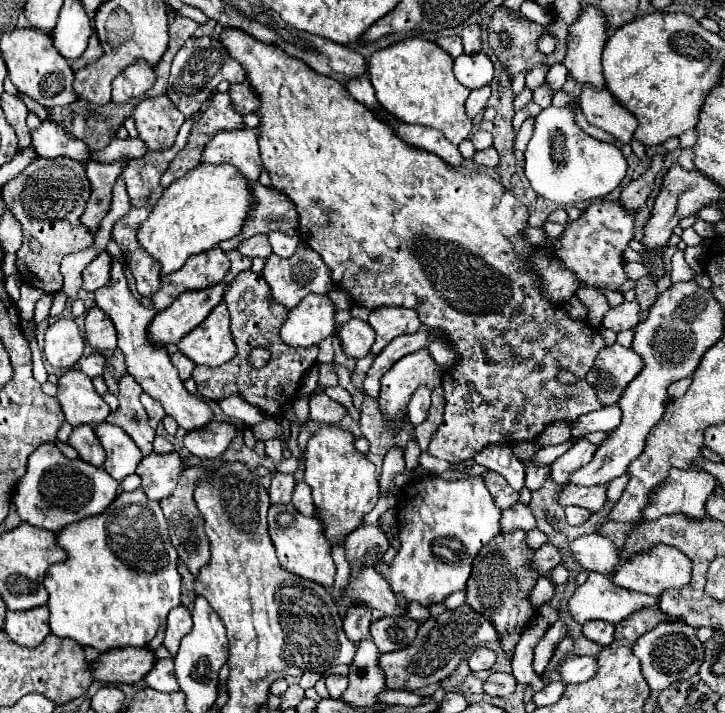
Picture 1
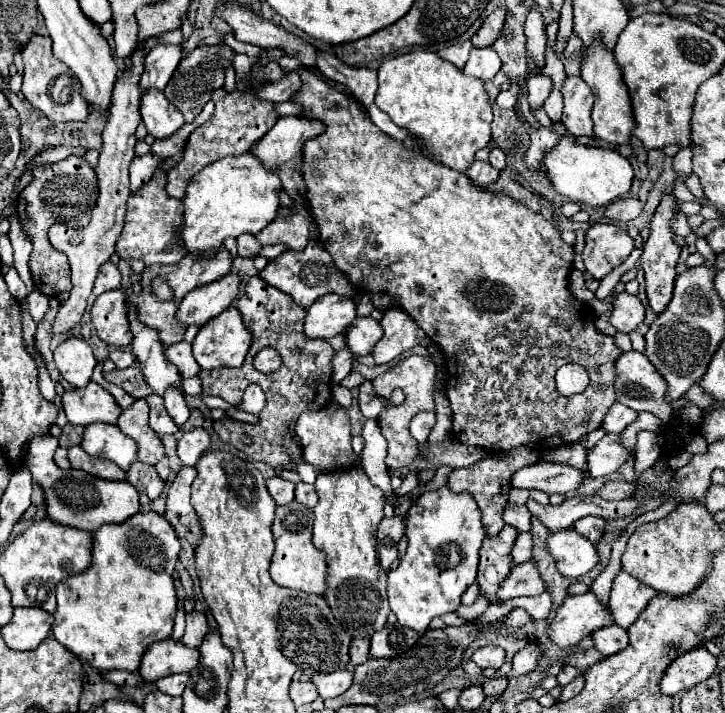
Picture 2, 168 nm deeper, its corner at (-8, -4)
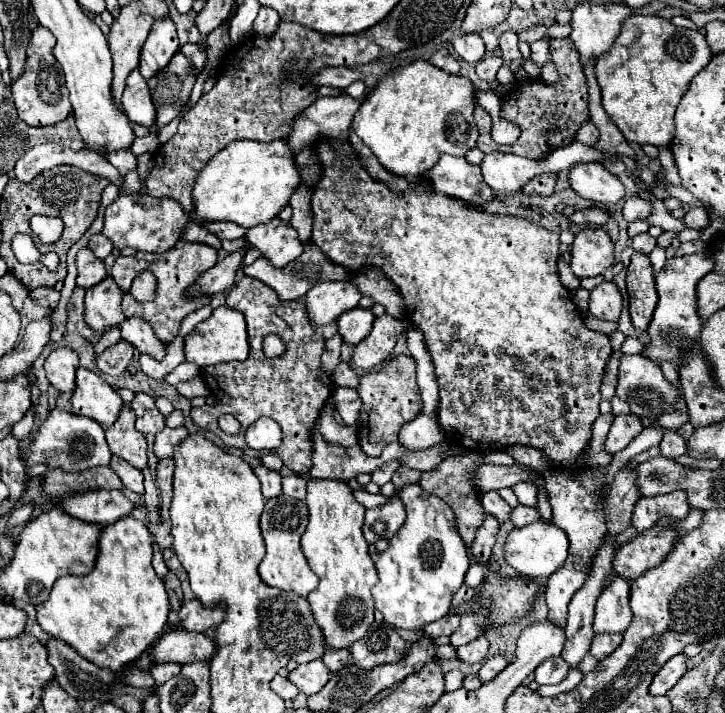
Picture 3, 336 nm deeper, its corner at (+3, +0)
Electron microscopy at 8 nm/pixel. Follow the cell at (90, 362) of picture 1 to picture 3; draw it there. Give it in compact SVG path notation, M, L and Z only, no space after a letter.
M119 341L117 345L107 347L103 351L103 355L97 357L97 367L107 375L119 377L125 371L131 357L133 357L133 345L125 343L125 341Z

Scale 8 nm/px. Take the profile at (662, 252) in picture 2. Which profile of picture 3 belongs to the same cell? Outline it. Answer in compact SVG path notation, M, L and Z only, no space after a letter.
M643 251L631 255L631 265L627 267L627 291L631 321L637 331L645 331L657 305L657 291L651 261Z

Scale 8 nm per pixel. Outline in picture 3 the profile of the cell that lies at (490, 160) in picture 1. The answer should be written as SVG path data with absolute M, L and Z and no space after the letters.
M441 155L437 167L425 173L433 191L441 191L455 199L463 199L469 205L483 207L491 201L493 189L483 181L483 173L479 165L467 163L465 157Z

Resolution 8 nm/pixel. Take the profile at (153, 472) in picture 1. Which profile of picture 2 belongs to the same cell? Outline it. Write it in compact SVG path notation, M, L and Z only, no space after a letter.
M134 461L130 465L130 469L126 471L126 481L134 485L140 493L146 493L150 499L158 499L164 489L164 481L156 475L156 469L140 461Z

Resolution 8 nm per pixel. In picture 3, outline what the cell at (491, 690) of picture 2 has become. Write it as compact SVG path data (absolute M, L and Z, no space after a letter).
M503 655L489 657L489 659L483 663L483 667L479 669L479 679L481 679L481 683L487 683L487 681L495 679L505 667L507 667L507 661L505 661Z

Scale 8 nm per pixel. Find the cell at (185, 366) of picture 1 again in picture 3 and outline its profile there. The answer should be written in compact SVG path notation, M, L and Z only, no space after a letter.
M137 317L127 319L121 325L121 337L133 347L137 347L139 353L145 353L157 361L161 361L167 355L167 343L159 341L153 329L149 327L149 323L145 323L143 319L137 319Z

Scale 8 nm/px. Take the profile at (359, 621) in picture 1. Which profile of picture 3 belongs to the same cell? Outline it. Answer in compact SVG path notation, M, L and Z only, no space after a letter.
M329 649L325 655L323 655L323 663L329 667L331 673L343 669L347 663L349 663L349 649Z

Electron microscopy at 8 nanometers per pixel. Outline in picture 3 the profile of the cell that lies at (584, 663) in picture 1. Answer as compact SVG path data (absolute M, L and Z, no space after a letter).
M553 657L537 667L535 681L537 685L557 685L567 677L567 673L569 669L565 667L565 661L561 657Z

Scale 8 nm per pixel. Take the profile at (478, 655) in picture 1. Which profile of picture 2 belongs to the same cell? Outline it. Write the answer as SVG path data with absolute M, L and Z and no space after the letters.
M484 645L474 651L472 659L480 669L486 669L486 667L498 669L504 663L504 649L498 645Z

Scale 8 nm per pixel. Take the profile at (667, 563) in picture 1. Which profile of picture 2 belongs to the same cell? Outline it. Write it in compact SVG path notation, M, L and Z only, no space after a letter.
M620 571L612 583L610 591L610 611L618 627L628 629L632 621L636 621L638 613L648 605L648 601L656 595L656 591L636 577Z

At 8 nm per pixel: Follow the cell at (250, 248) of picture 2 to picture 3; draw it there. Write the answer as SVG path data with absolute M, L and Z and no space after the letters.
M213 223L213 227L207 229L215 233L219 239L239 239L245 235L245 229L237 227L235 223Z

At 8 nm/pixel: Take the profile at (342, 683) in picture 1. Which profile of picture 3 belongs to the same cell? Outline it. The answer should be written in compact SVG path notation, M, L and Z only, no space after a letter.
M317 659L317 661L303 663L297 669L293 669L289 673L289 681L295 683L301 689L301 693L313 695L323 689L323 685L329 681L329 675L331 675L331 671L325 667L325 663L321 659Z

